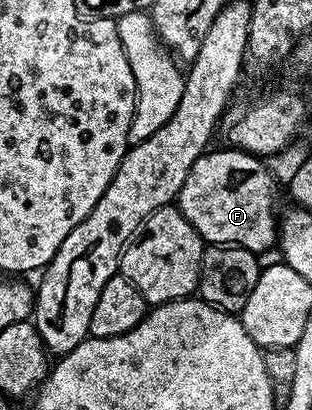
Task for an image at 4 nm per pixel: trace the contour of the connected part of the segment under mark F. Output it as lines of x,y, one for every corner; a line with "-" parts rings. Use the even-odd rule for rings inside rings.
222,147
223,149
212,148
210,151
202,153
197,159
197,163
193,163
193,167
189,167
189,175
185,175
185,183
181,183
181,191
177,198
177,208
185,215
185,219
190,223
195,230
199,232
199,236
203,238
204,242
213,245
239,245
243,249
247,249
253,254
263,255
266,249
274,250
277,245
277,238
279,235
279,226
277,224
277,213
275,217
275,188
277,182
271,175
270,168
266,164
263,165
258,156
254,153
247,153
244,149
237,149
234,147

